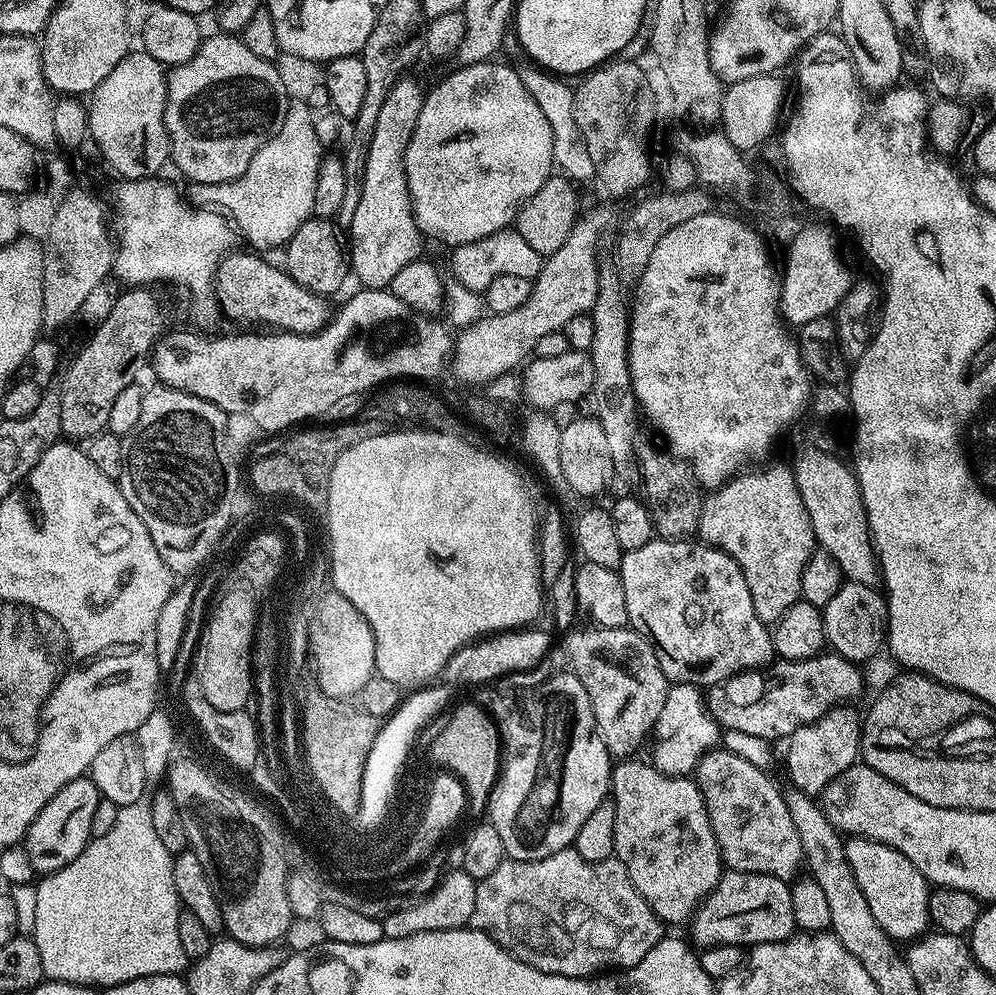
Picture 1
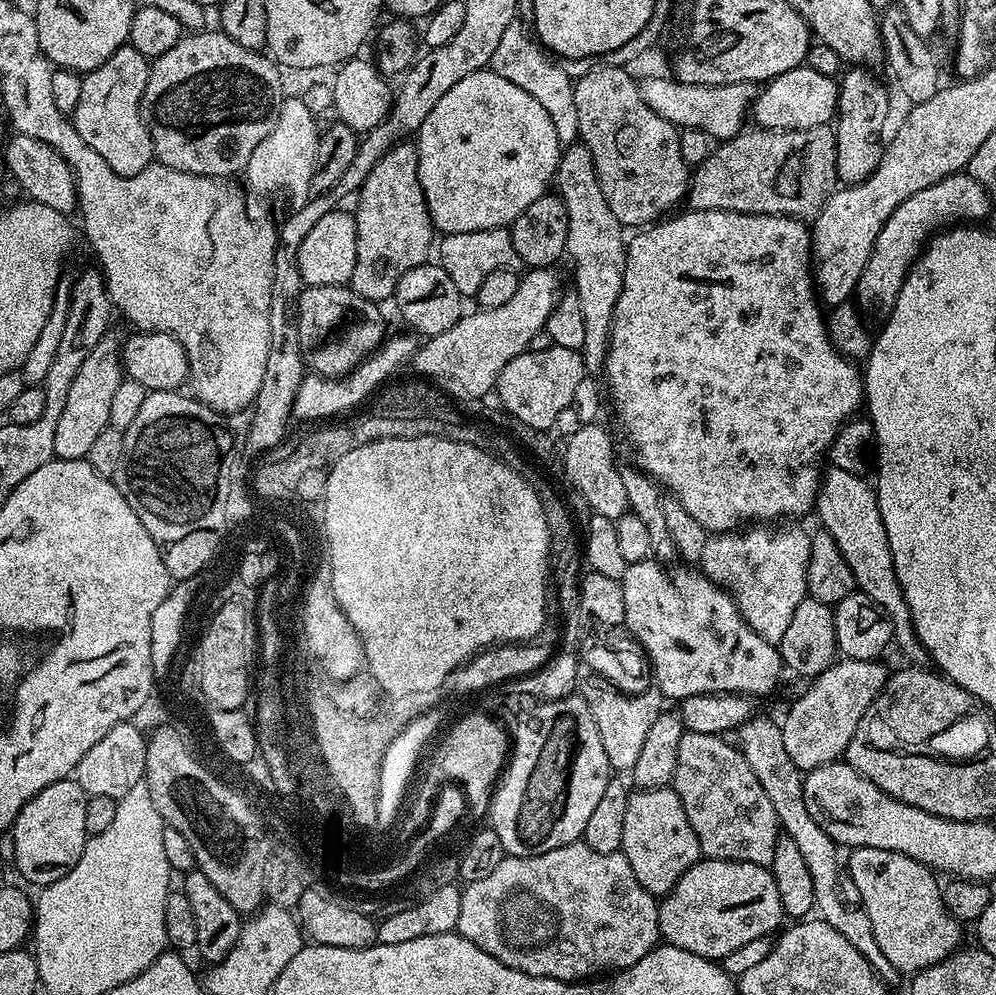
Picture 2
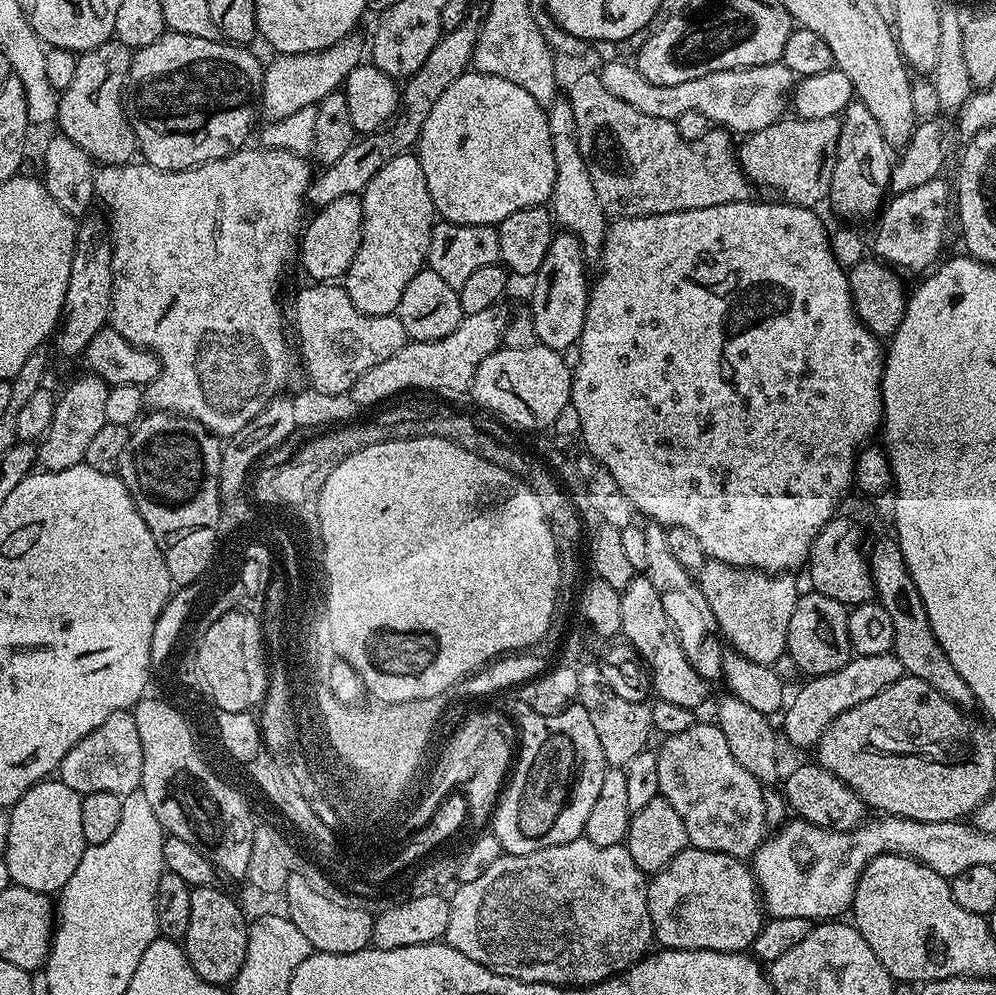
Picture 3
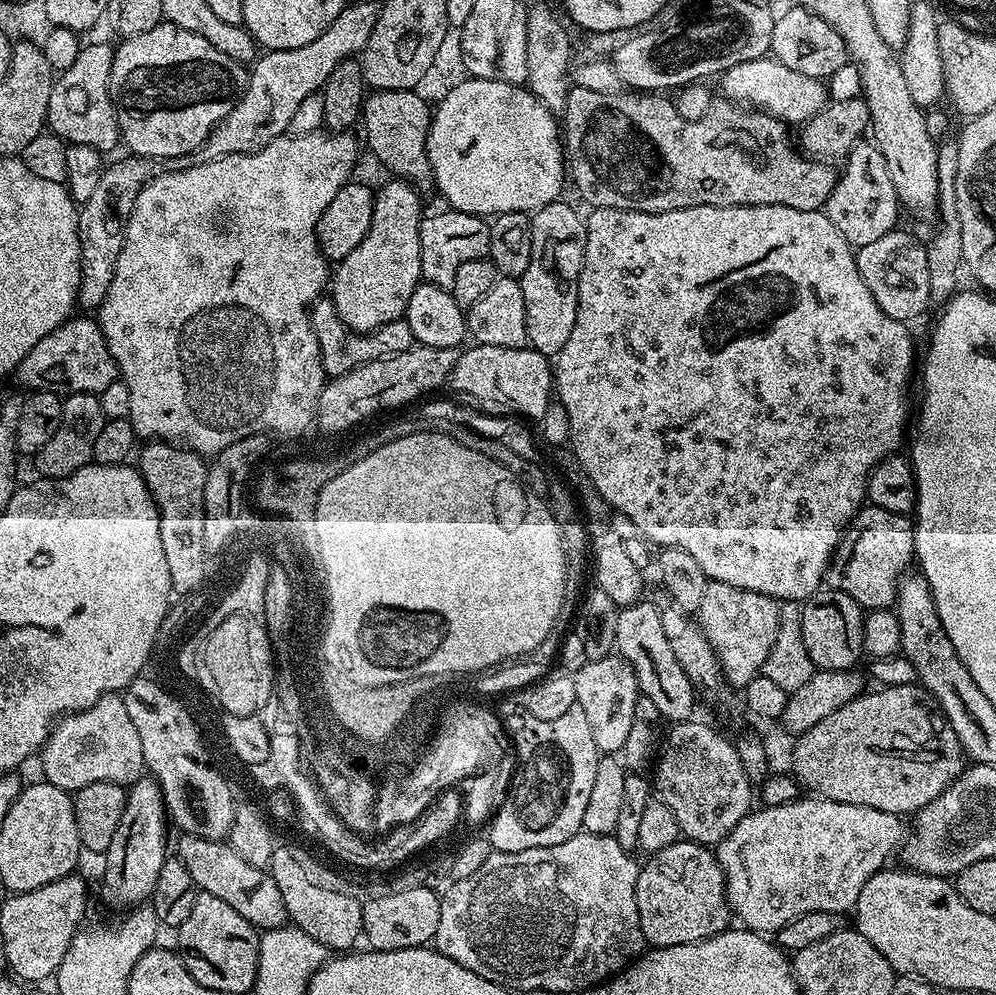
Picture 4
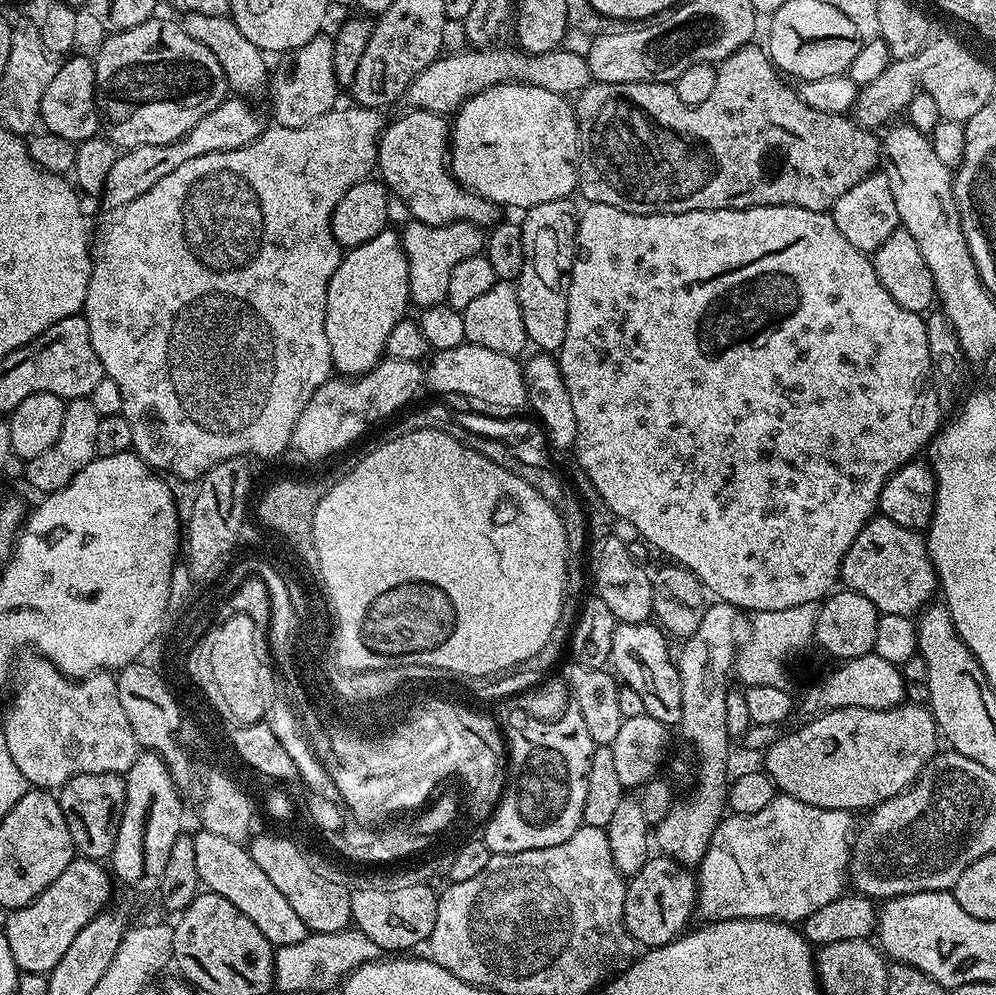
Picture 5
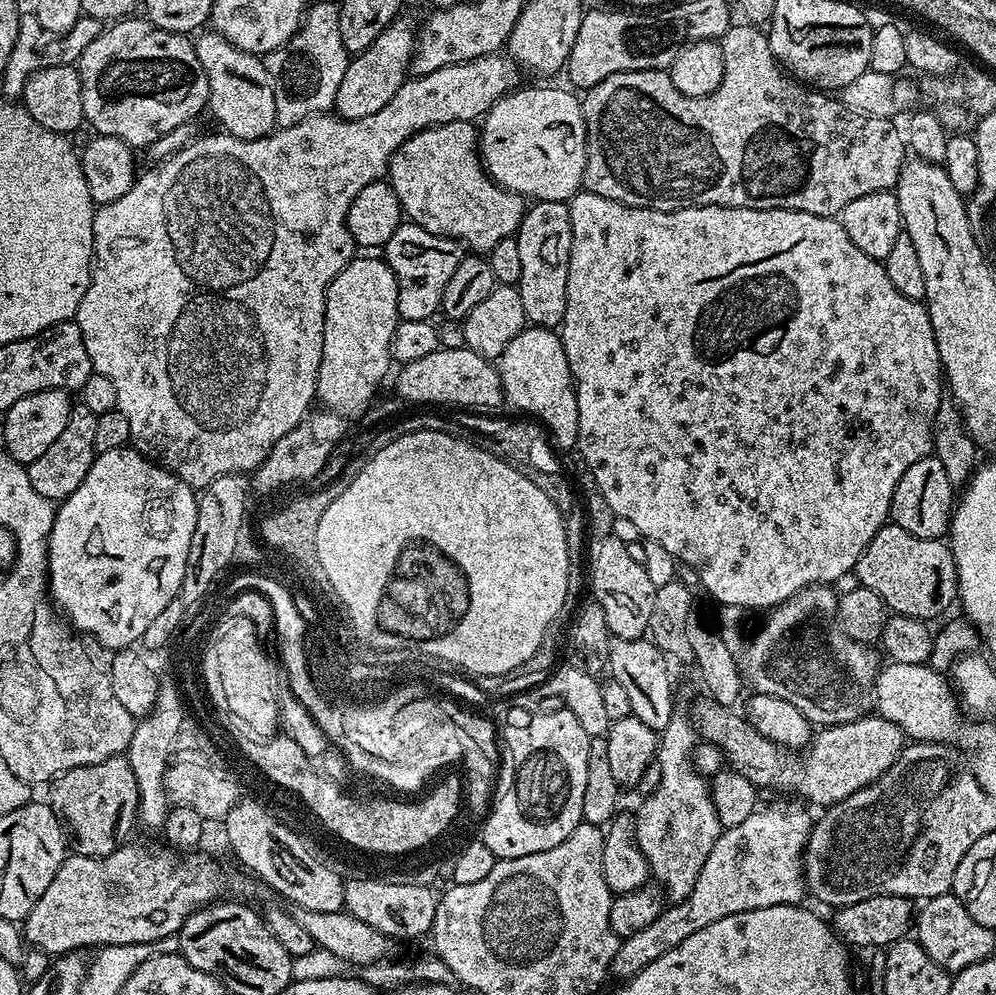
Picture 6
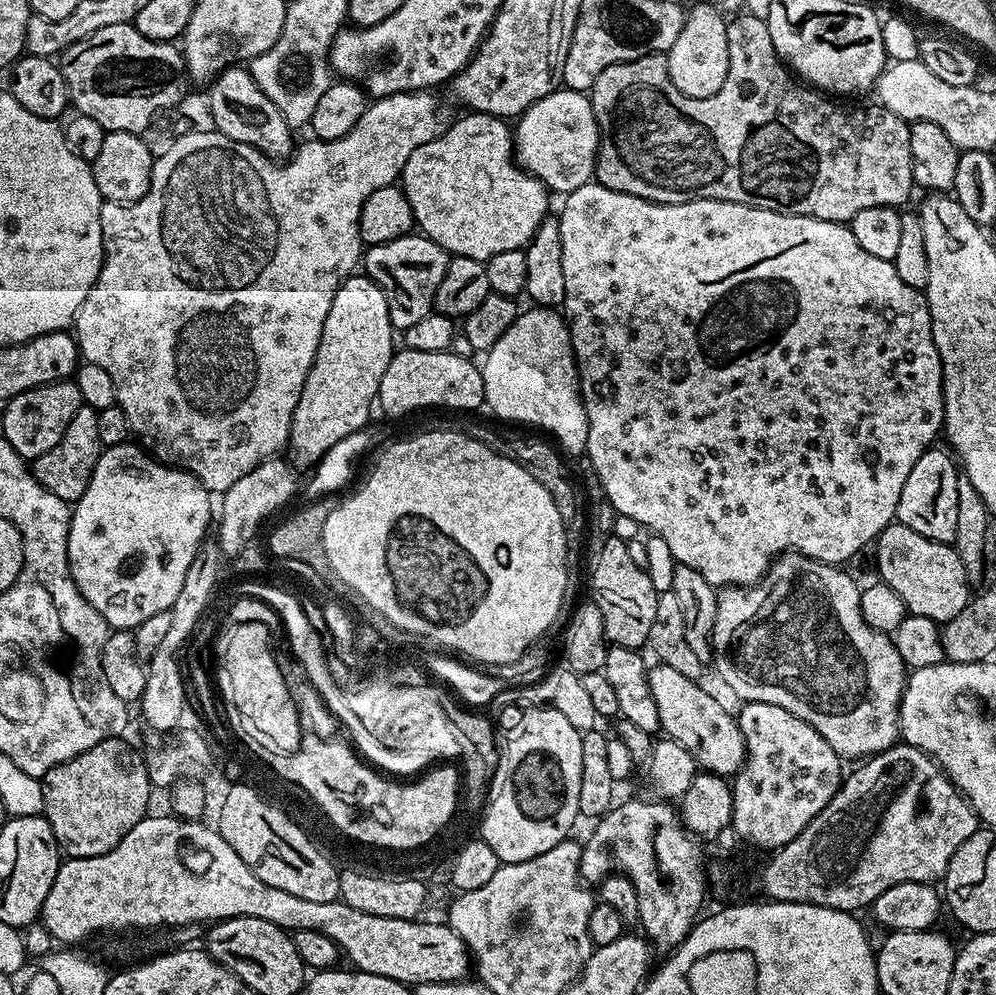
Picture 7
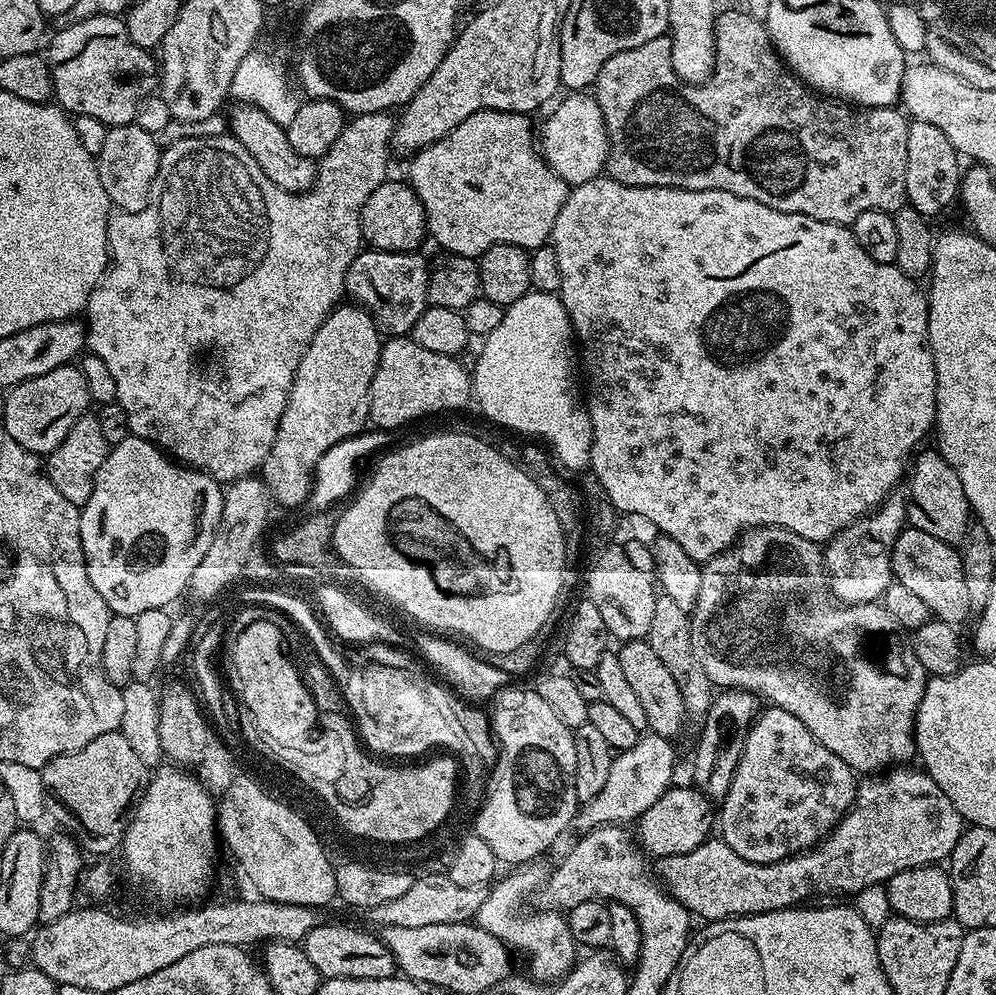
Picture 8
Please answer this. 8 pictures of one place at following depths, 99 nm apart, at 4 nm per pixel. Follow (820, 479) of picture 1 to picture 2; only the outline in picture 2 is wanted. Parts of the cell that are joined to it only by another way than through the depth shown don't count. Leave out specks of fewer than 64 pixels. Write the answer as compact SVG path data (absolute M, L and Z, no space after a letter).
M829 467L823 473L820 491L816 493L814 512L820 515L819 527L828 532L830 538L834 538L842 558L846 558L846 566L852 571L853 585L887 610L888 617L892 619L894 648L908 659L905 661L909 665L924 666L929 663L930 657L914 630L904 591L896 577L890 542L886 538L886 526L878 510L875 487L866 481L864 476L850 474L850 470Z

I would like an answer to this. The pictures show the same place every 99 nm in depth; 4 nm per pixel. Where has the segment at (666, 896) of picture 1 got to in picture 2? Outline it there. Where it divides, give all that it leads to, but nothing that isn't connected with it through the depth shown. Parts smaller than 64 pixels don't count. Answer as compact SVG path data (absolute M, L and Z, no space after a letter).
M671 786L658 788L641 788L633 791L626 802L626 818L622 818L622 842L620 851L624 853L626 862L630 862L630 870L634 870L634 878L653 897L660 898L672 890L676 880L693 864L693 857L688 855L697 851L696 835L686 818L686 810Z

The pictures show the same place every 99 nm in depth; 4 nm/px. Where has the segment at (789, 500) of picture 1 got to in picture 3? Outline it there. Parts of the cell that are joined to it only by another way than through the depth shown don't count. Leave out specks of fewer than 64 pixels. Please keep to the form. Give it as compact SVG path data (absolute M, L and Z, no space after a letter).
M708 560L698 574L698 583L702 594L706 594L706 602L710 602L710 610L714 610L714 618L720 627L720 635L729 645L737 649L739 655L750 662L775 665L785 655L788 647L788 627L790 614L794 614L794 606L798 599L796 584L788 574L757 572L754 568L735 568L732 564L724 564L721 560Z

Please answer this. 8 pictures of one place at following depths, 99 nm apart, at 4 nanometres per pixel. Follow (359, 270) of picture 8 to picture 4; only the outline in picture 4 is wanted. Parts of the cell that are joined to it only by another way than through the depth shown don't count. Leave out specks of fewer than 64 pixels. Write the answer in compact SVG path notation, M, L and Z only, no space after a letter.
M443 210L420 221L420 275L439 288L452 289L454 273L462 262L487 257L490 250L490 224L485 217Z

